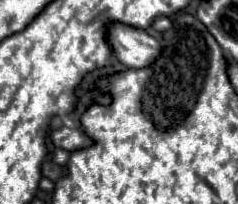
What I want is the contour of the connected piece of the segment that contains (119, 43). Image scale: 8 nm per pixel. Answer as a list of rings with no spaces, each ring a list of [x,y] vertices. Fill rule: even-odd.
[[[112,24],[108,30],[108,40],[112,44],[114,58],[118,58],[128,68],[150,66],[150,62],[158,58],[158,50],[162,50],[156,38],[152,38],[144,30],[124,24]]]

